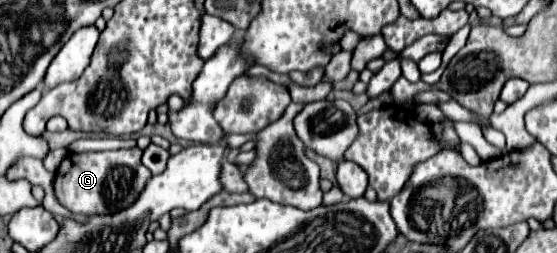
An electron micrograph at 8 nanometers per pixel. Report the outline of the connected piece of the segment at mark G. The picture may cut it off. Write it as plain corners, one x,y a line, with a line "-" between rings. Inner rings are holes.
118,149
100,153
68,153
54,179
54,195
70,213
116,213
132,205
152,173
142,165
142,149

